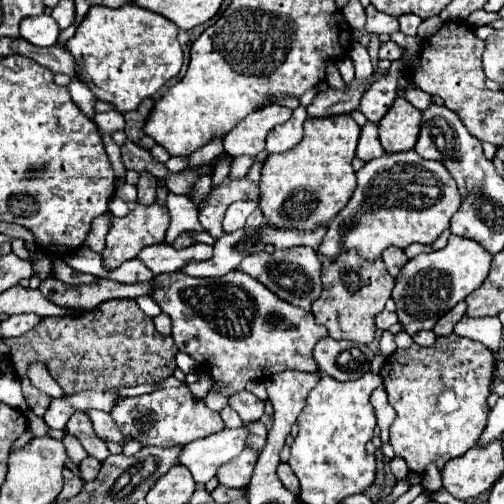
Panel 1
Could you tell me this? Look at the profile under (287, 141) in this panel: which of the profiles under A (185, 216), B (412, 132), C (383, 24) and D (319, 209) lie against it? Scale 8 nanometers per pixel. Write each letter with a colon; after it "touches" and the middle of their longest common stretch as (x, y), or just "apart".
A: apart
B: apart
C: apart
D: touches (296, 144)

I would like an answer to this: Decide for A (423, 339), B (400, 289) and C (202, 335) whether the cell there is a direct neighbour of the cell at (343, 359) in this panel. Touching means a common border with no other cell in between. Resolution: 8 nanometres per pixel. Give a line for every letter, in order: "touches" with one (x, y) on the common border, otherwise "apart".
A: apart
B: apart
C: touches (313, 355)

